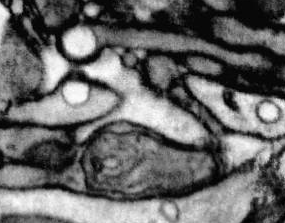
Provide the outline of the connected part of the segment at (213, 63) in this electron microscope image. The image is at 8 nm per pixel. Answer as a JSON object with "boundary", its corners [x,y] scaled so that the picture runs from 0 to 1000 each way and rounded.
{"boundary":[[[660,242],[660,251],[639,251],[639,269],[681,332],[709,332],[730,350],[786,350],[793,332],[793,296],[772,269],[751,269],[730,251]]]}

